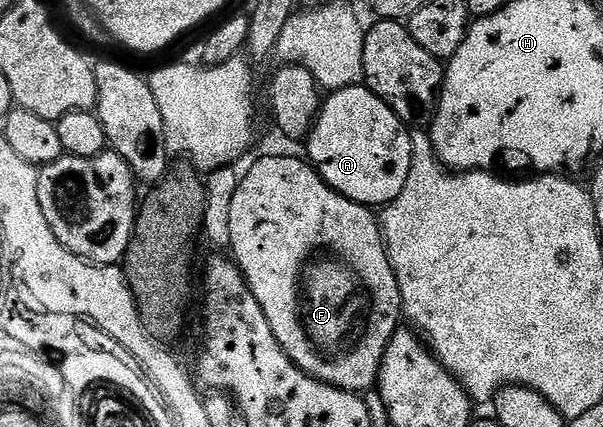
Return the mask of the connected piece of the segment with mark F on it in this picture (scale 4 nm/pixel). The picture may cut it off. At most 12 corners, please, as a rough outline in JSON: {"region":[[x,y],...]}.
{"region":[[261,157],[232,260],[279,347],[358,395],[402,324],[370,206]]}

